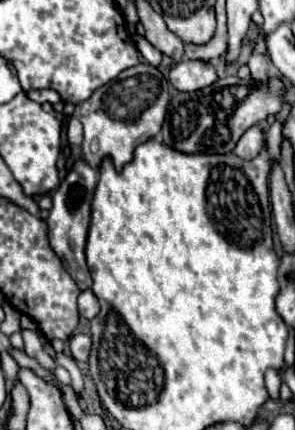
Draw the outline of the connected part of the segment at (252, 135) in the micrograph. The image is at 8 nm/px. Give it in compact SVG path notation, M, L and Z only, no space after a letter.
M255 125L251 129L247 129L243 133L243 137L239 139L239 143L235 145L235 155L241 159L255 159L259 155L259 151L263 149L263 133L261 129Z

